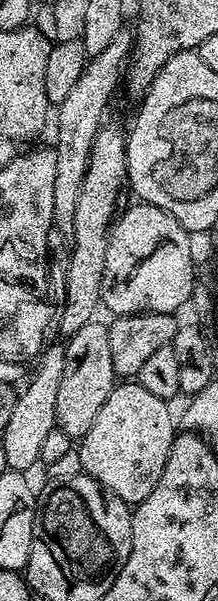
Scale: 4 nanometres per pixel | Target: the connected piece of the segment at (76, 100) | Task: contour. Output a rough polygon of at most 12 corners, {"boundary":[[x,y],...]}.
{"boundary":[[124,27],[57,108],[54,228],[72,236],[93,140],[133,50]]}

